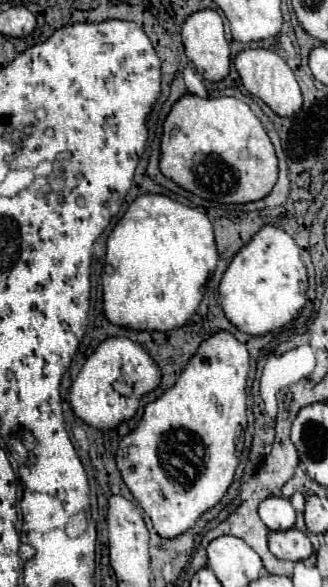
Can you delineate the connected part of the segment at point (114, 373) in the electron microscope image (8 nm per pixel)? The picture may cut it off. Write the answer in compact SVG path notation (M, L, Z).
M109 337L95 349L91 357L87 357L83 369L69 389L69 403L79 419L99 431L105 431L135 417L141 397L157 389L159 383L161 369L143 345L131 341L129 337Z

